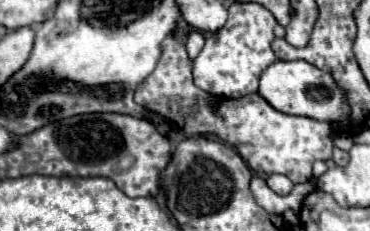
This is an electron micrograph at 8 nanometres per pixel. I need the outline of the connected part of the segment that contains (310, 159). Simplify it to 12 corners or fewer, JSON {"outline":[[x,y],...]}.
{"outline":[[169,34],[135,102],[187,136],[233,144],[257,176],[311,178],[333,130],[259,94],[193,84]]}

